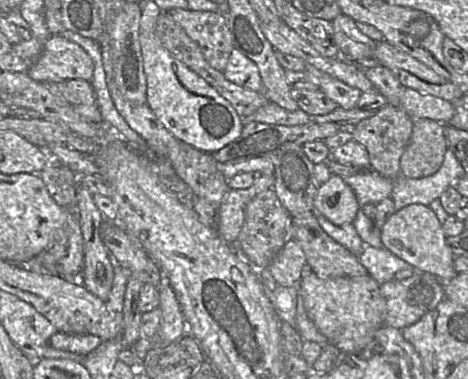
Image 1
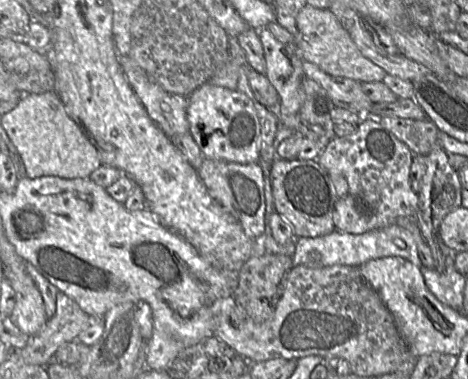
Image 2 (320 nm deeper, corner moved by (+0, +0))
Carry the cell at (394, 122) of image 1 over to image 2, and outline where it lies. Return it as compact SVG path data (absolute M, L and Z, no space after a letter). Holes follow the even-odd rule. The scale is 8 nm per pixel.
M383 117L379 119L384 128L405 143L412 153L427 155L438 143L439 130L429 119L422 120L400 117Z

